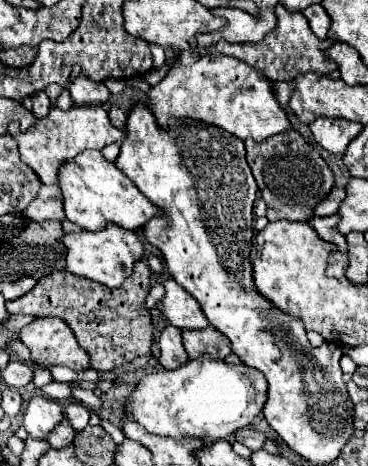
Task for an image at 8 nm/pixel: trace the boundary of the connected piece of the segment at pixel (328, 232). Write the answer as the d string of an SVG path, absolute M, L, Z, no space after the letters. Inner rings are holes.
M333 214L333 216L327 216L327 218L313 218L313 220L311 220L311 226L313 226L315 232L319 234L319 238L323 238L323 240L327 240L327 242L333 242L341 252L345 252L345 250L347 250L345 236L335 230L337 222L339 222L339 216Z

